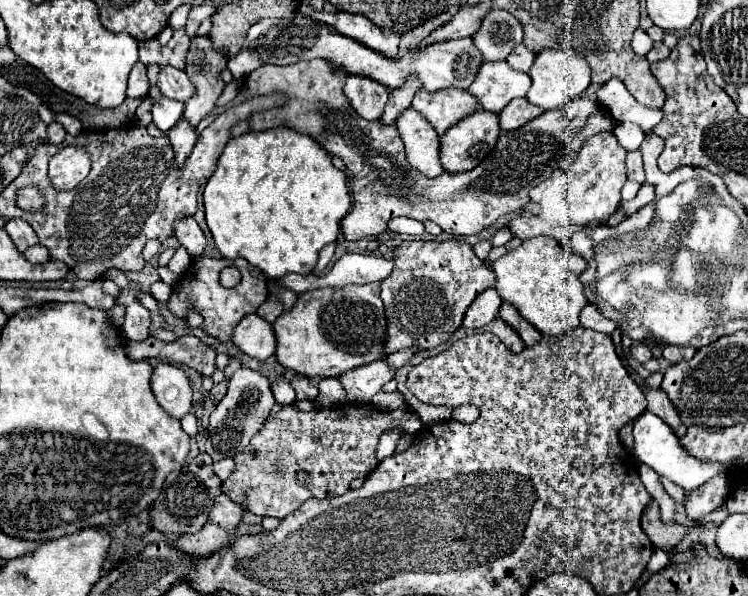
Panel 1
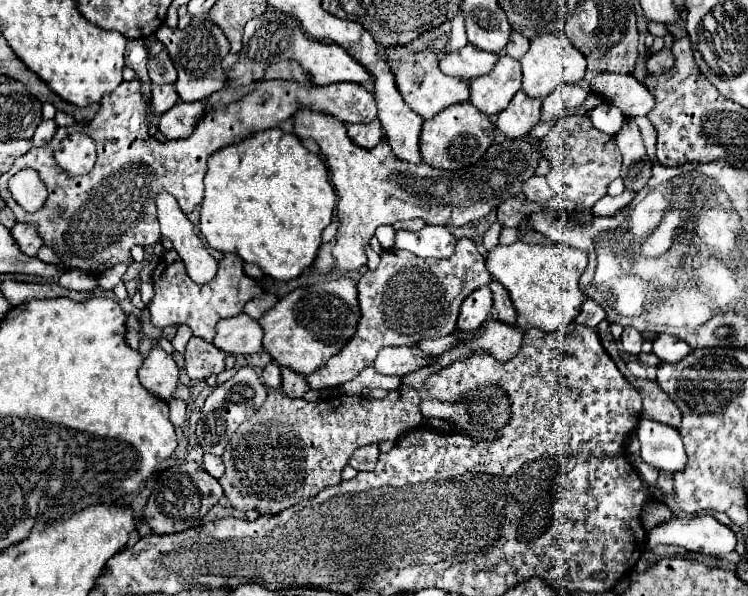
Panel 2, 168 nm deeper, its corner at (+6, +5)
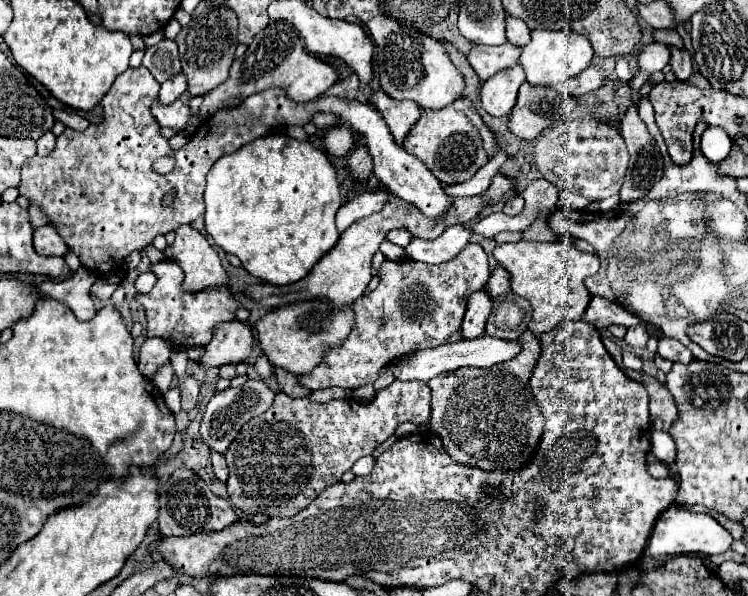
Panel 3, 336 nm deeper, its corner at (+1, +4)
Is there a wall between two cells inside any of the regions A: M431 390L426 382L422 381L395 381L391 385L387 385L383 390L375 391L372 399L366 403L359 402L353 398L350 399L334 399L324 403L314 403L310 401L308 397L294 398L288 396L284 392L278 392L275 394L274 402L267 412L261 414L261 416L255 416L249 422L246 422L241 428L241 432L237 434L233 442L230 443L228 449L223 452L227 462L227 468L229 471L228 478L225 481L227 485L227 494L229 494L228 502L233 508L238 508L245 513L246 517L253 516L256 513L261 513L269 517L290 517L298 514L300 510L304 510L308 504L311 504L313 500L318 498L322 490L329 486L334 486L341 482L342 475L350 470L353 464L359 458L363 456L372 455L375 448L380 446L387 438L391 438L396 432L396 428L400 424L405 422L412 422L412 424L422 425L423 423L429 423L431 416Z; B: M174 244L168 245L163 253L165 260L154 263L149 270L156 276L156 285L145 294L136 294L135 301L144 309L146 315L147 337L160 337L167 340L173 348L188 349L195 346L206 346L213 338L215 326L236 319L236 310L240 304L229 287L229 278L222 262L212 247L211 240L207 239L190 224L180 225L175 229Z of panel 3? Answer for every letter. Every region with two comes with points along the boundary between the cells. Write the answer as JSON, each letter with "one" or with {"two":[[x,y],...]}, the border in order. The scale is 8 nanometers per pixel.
{"A":"one","B":{"two":[[165,259],[171,258],[178,264],[183,271],[182,285],[188,291],[228,285]]}}

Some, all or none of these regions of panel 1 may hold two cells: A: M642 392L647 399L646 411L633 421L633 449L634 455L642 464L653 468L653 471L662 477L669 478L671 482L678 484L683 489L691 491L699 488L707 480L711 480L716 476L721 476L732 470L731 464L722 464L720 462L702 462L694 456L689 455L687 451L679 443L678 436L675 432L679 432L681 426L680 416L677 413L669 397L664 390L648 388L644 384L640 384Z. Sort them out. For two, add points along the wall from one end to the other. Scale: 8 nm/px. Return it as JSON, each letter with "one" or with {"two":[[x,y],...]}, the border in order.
{"A":{"two":[[646,411],[648,410],[656,414],[674,433]]}}

